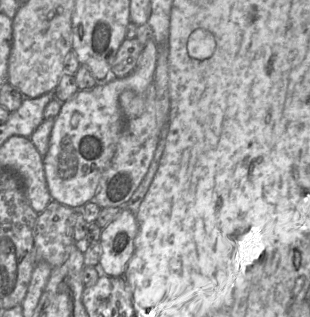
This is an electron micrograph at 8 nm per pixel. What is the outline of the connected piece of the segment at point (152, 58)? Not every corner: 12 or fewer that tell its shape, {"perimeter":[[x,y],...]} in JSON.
{"perimeter":[[133,73],[80,90],[54,119],[44,171],[56,203],[98,205],[123,129],[119,96],[154,85]]}

